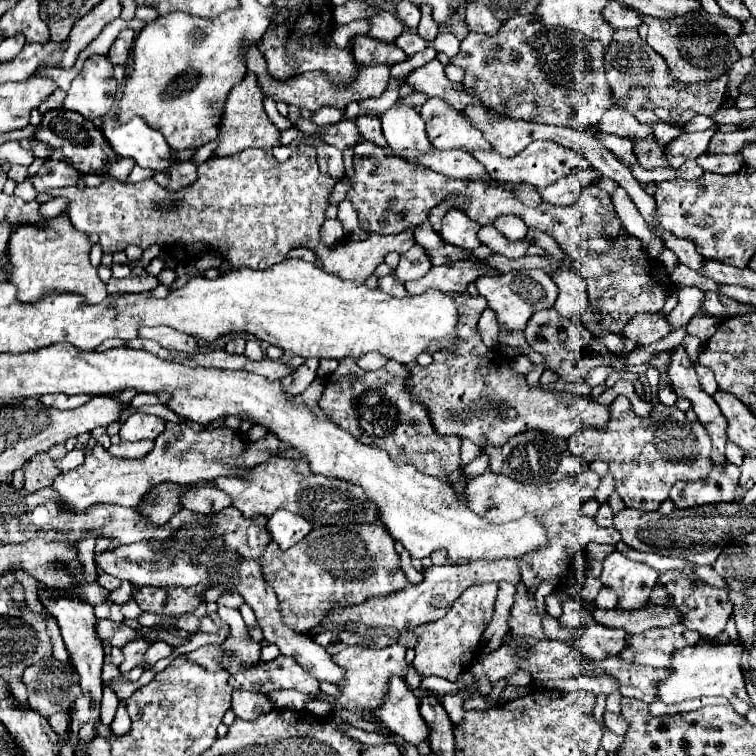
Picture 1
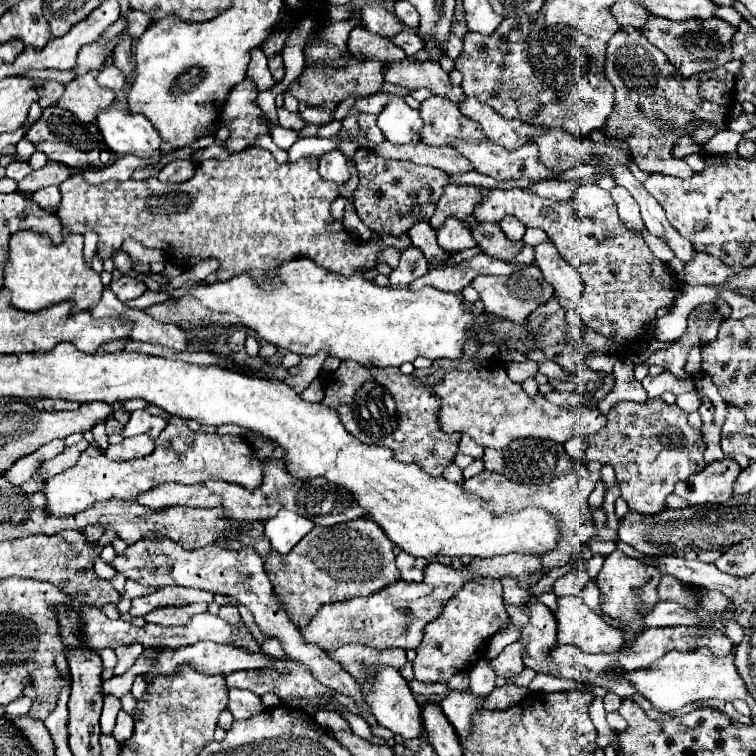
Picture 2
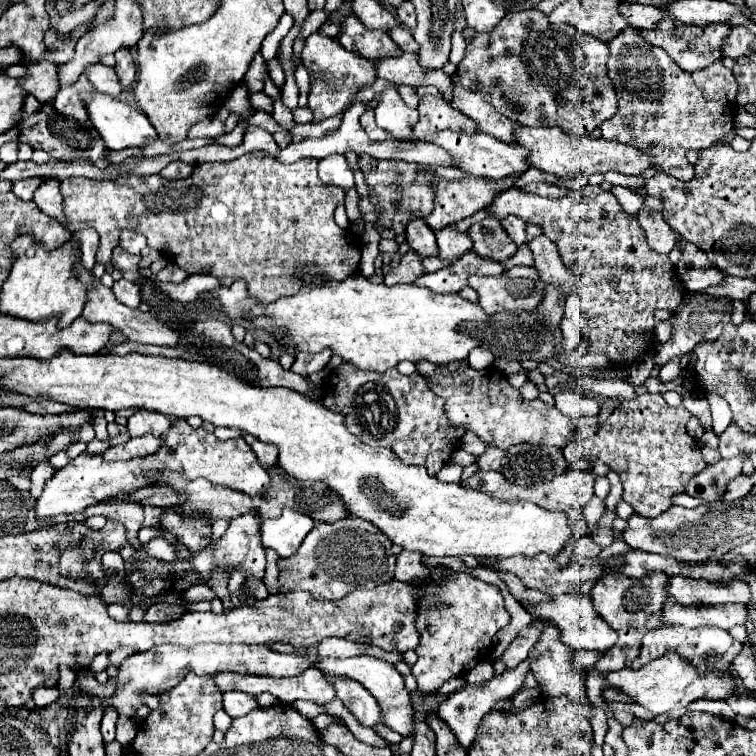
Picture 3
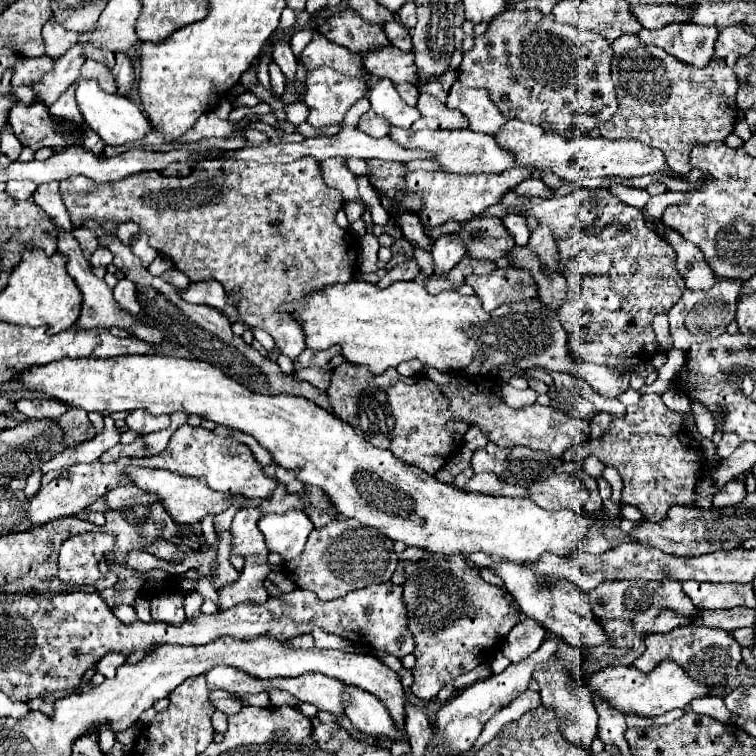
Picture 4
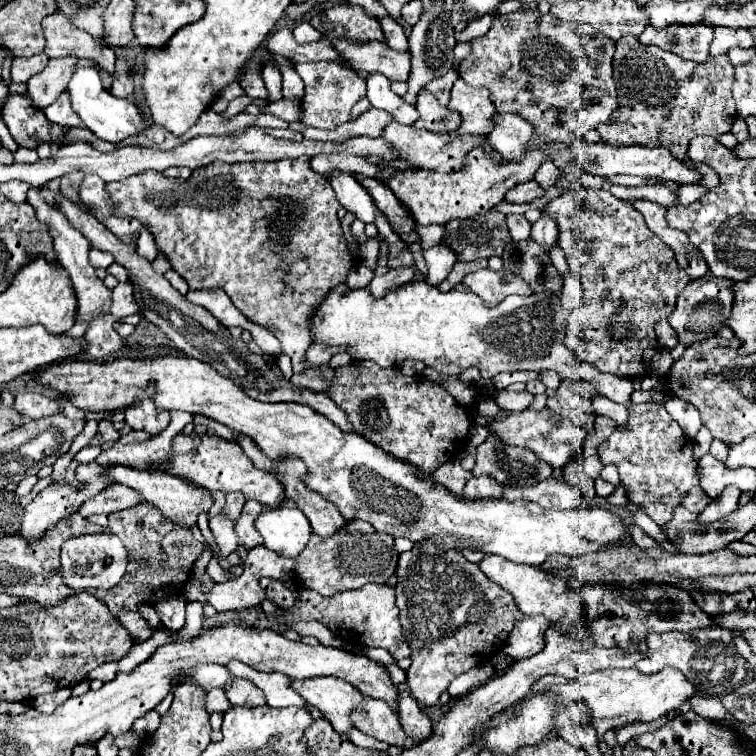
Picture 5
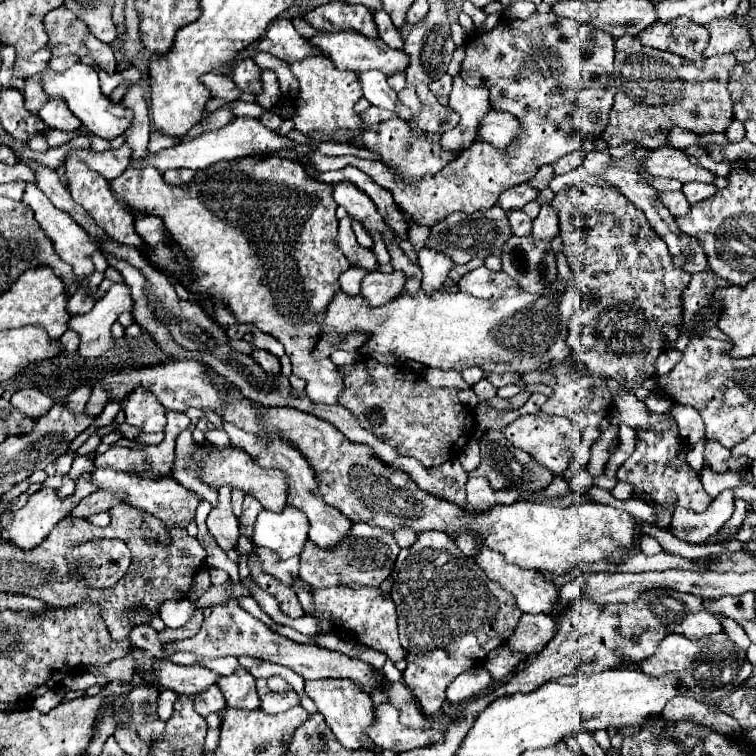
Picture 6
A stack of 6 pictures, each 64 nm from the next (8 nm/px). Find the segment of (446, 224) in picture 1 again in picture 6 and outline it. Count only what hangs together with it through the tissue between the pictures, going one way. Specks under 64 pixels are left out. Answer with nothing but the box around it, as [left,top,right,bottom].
[418,248,454,294]

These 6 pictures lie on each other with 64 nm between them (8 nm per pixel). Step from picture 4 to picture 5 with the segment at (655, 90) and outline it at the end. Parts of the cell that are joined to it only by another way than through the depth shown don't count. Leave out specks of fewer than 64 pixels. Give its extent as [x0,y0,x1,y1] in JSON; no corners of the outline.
[598,36,736,158]

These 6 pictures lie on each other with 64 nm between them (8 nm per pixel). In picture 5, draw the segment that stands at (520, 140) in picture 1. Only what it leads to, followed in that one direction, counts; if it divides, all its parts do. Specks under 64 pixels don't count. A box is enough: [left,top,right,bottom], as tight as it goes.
[448,78,496,138]

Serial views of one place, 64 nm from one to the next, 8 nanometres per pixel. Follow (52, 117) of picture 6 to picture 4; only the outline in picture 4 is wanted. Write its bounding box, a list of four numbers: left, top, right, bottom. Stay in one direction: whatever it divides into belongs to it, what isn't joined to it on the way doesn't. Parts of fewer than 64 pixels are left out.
[48,86,82,124]

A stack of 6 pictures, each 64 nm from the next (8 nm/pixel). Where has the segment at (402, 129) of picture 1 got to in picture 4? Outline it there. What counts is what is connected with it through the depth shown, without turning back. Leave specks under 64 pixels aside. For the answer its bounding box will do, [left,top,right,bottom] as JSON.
[368,78,420,128]

